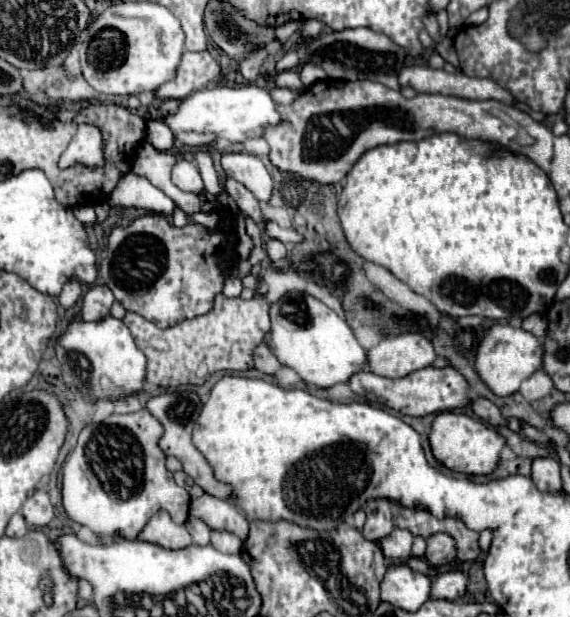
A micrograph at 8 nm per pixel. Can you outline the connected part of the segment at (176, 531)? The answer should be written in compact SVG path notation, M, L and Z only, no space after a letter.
M158 511L142 529L138 535L142 541L156 543L164 549L184 549L192 543L192 537L184 525L178 525L172 521L172 517L166 511Z

